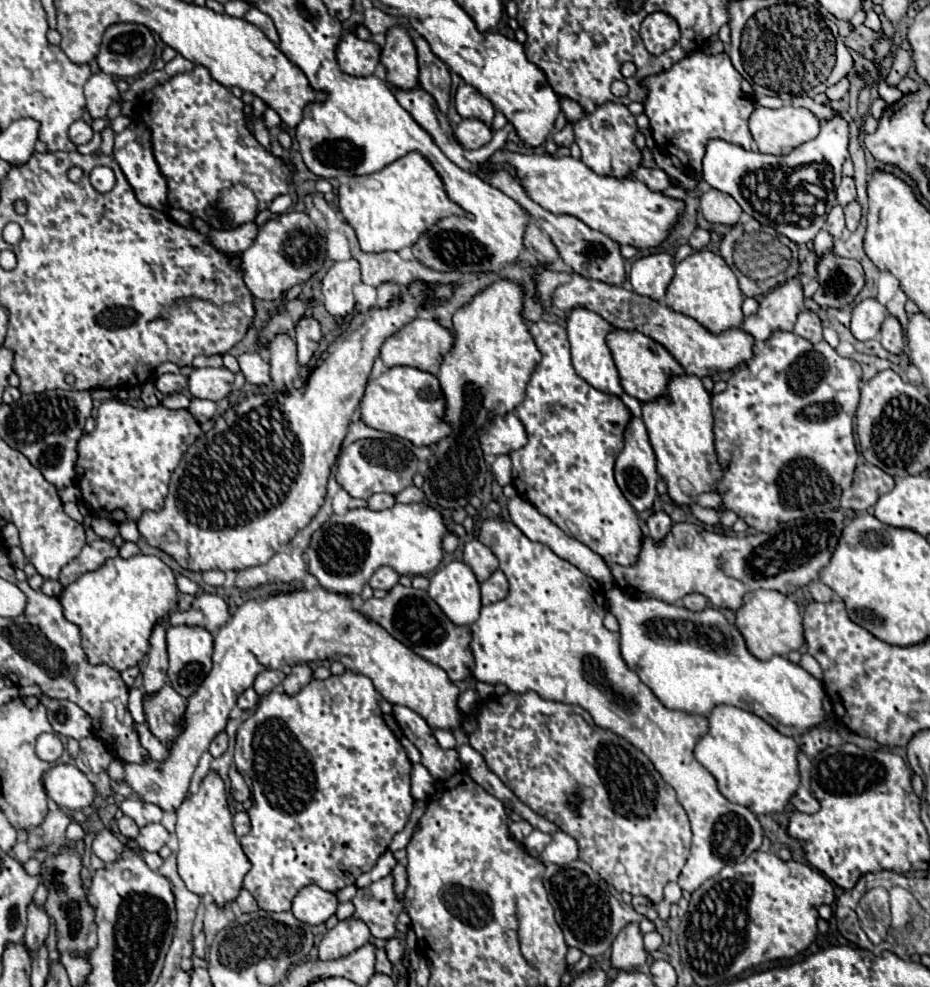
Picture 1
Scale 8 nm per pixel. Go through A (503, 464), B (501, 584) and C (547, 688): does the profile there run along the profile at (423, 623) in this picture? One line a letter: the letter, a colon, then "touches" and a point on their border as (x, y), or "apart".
A: apart
B: apart
C: touches (469, 651)

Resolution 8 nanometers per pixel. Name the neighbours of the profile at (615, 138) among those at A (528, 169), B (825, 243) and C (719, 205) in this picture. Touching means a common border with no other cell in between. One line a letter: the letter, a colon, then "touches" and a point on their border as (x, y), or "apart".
A: touches (604, 175)
B: apart
C: apart

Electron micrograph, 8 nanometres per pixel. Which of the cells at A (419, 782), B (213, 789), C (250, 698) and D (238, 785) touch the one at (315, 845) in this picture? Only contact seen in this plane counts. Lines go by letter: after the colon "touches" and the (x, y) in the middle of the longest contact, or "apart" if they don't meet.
A: touches (410, 783)
B: touches (249, 861)
C: touches (256, 704)
D: touches (243, 779)

